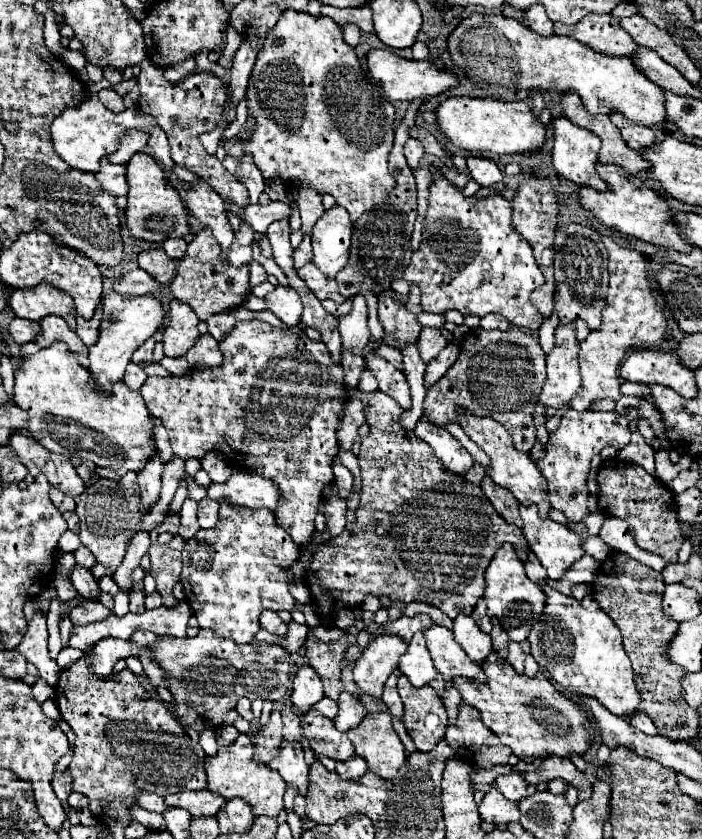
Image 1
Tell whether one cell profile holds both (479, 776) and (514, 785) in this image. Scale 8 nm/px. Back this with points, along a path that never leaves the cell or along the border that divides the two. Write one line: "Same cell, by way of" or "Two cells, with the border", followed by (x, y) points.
Two cells, with the border (494, 785), (495, 780), (499, 776), (507, 775), (511, 772), (514, 772)

